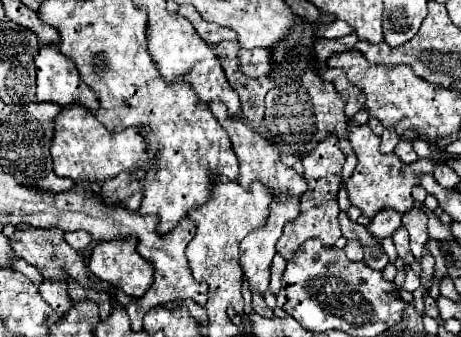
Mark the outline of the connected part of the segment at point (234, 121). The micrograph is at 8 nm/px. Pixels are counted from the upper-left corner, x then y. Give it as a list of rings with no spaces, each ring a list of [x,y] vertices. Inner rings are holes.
[[[215,100],[209,104],[211,112],[215,114],[215,118],[219,120],[219,124],[227,130],[229,138],[231,138],[231,144],[233,144],[233,152],[239,160],[239,180],[237,184],[241,186],[249,186],[253,180],[259,180],[263,184],[267,184],[273,192],[281,192],[279,198],[287,198],[289,194],[291,196],[303,196],[303,192],[307,190],[307,182],[301,174],[297,174],[293,168],[287,168],[283,166],[280,159],[280,152],[277,147],[264,138],[257,130],[253,130],[252,127],[241,121],[239,116],[229,116],[227,114],[227,108],[221,100]]]

